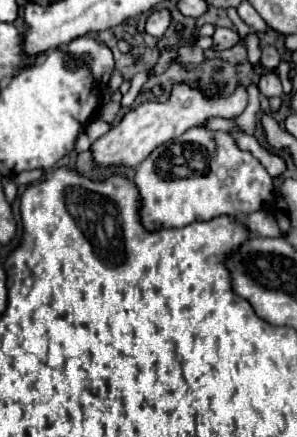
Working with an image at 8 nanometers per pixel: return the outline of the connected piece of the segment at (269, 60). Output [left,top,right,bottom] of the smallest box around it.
[261,44,281,68]

